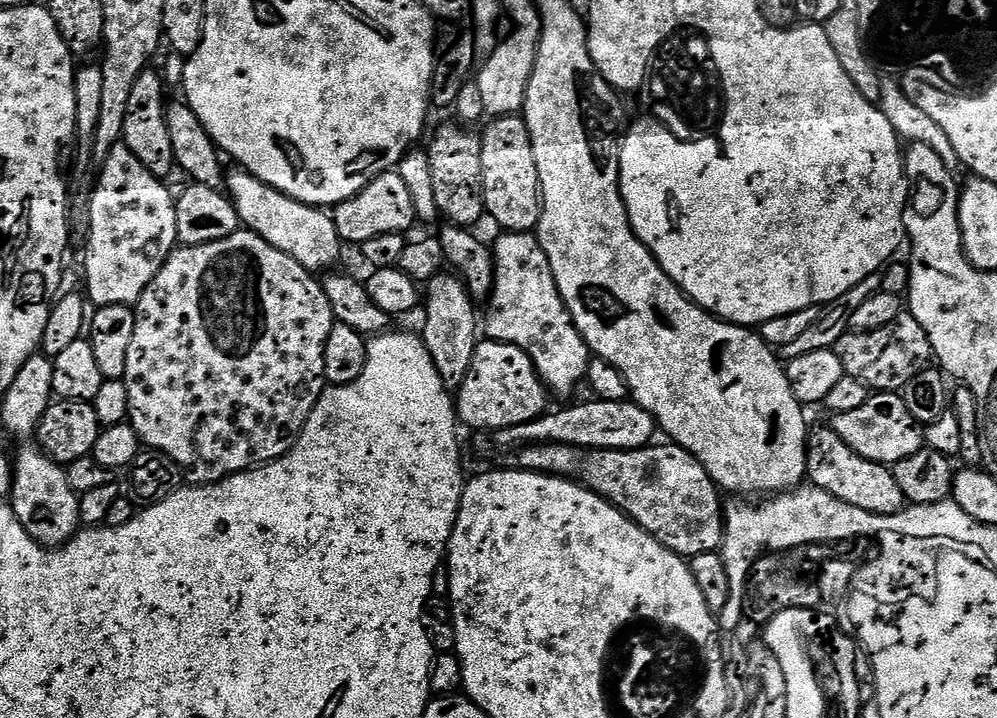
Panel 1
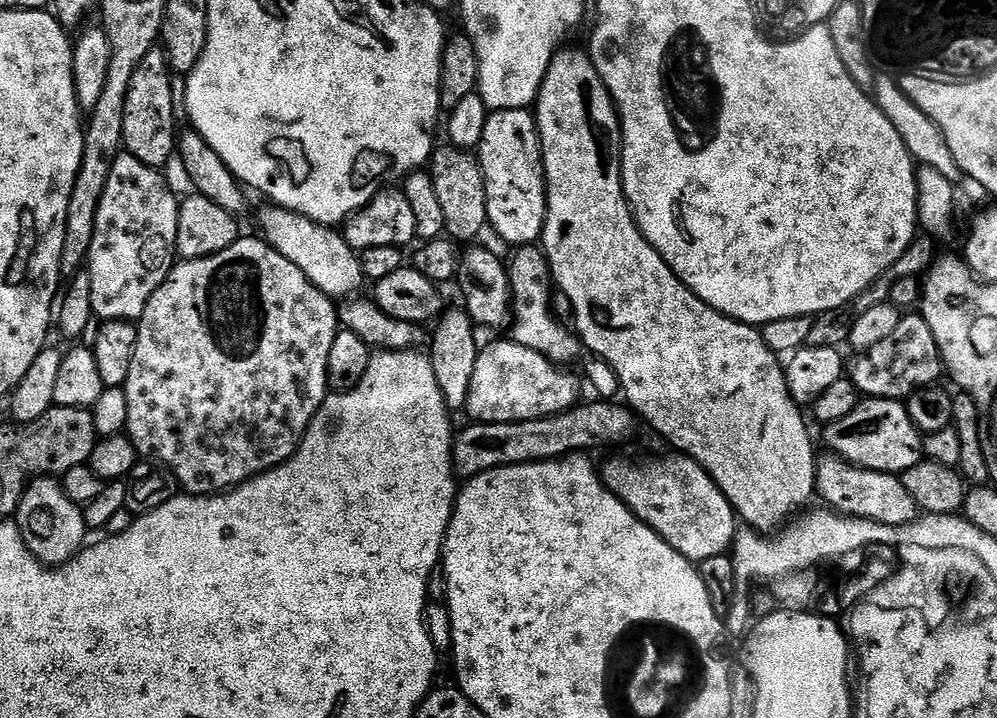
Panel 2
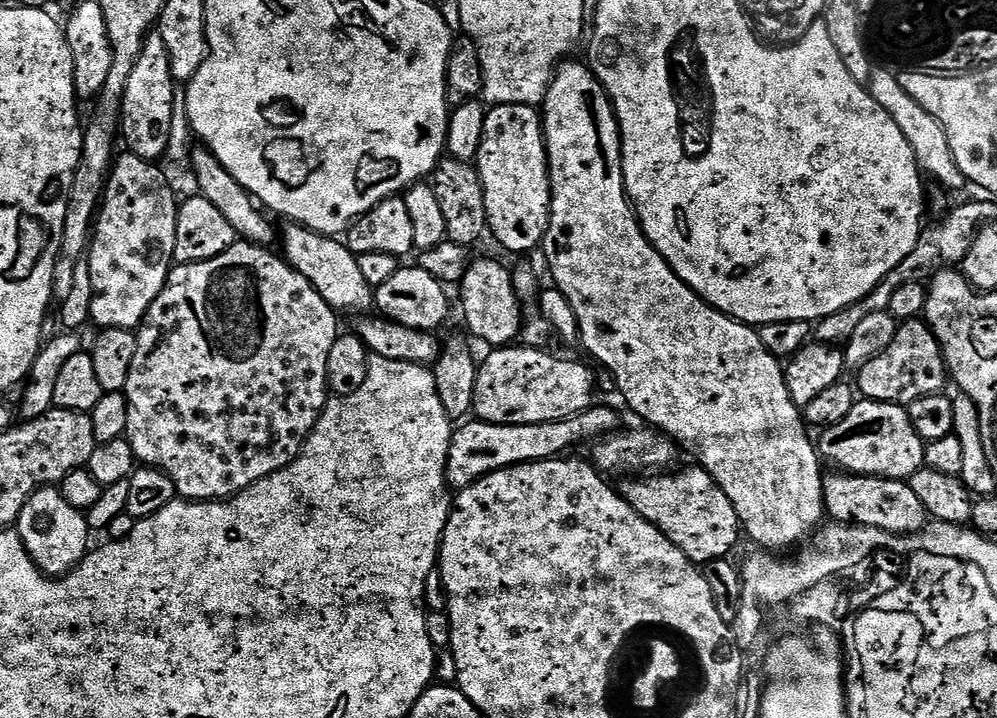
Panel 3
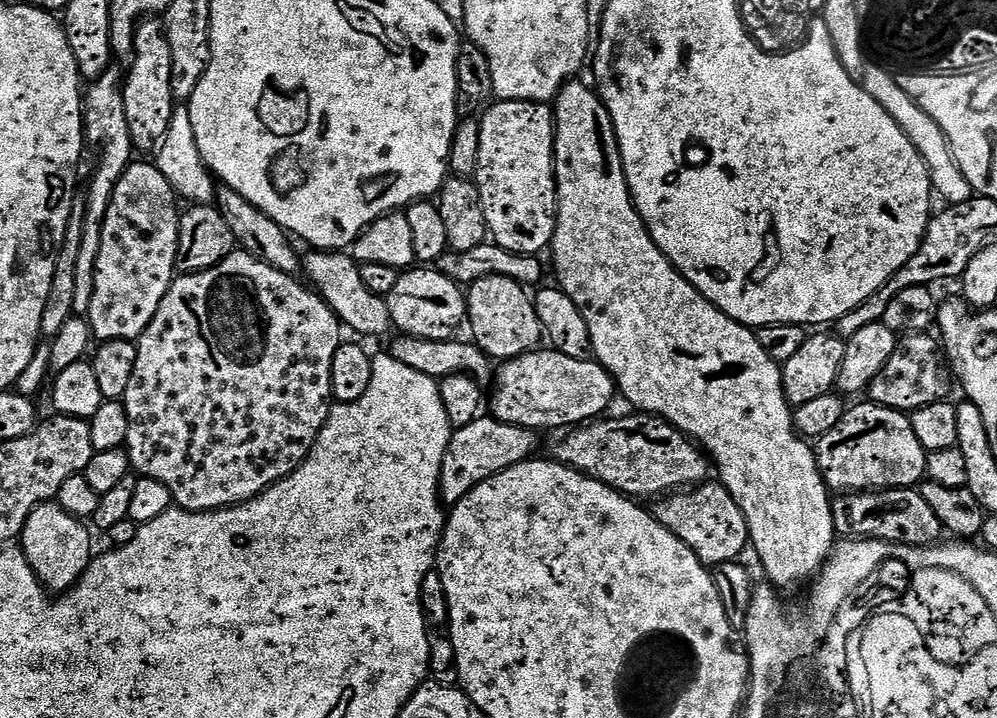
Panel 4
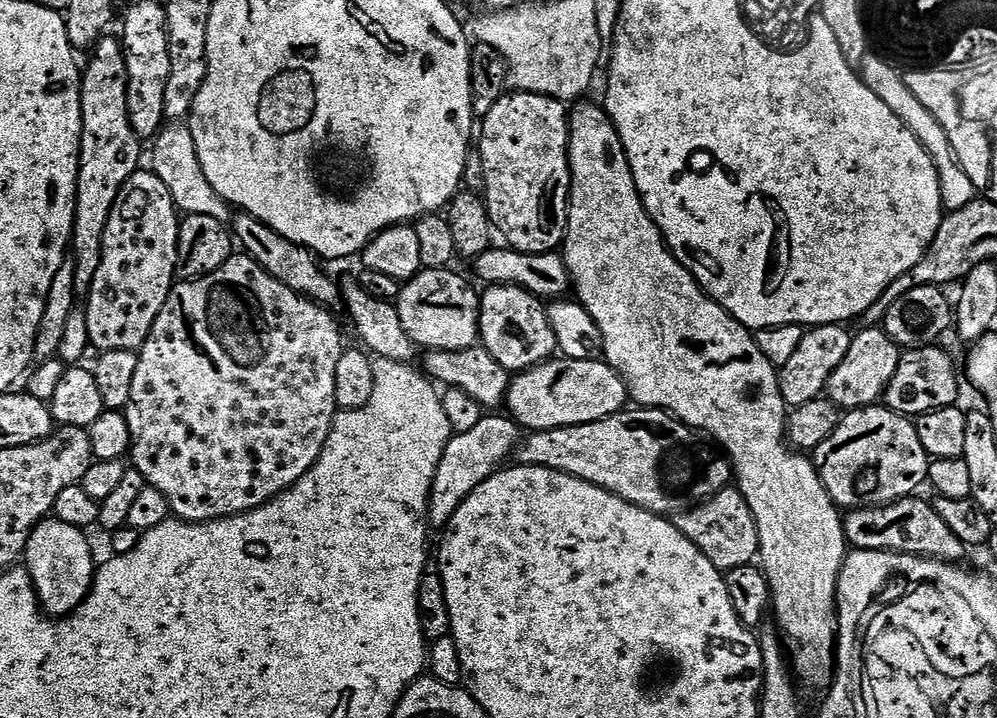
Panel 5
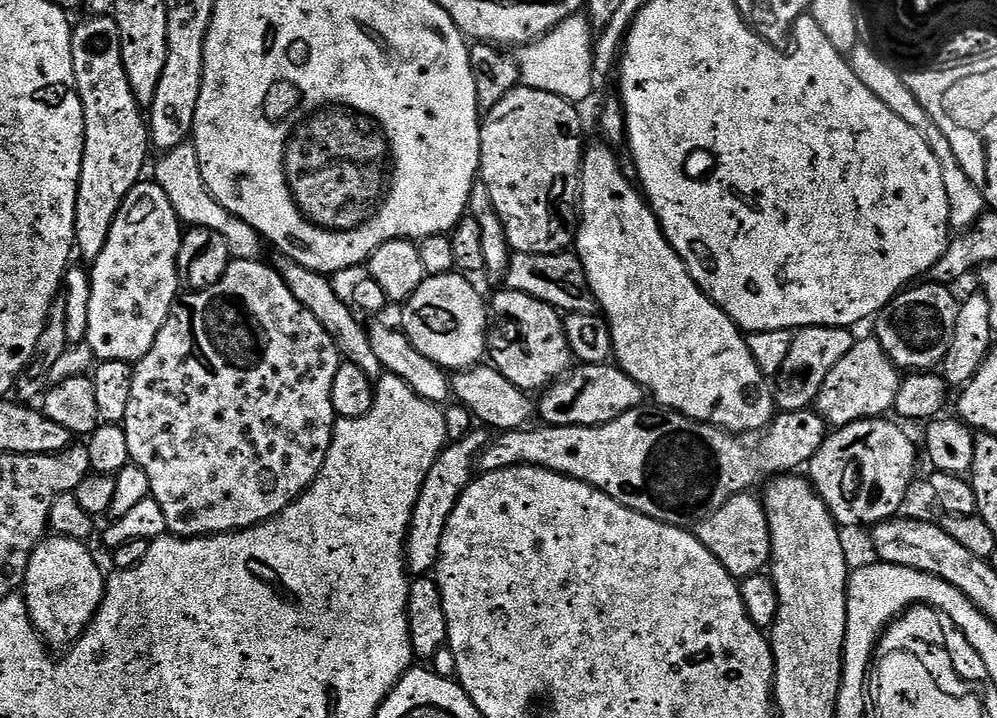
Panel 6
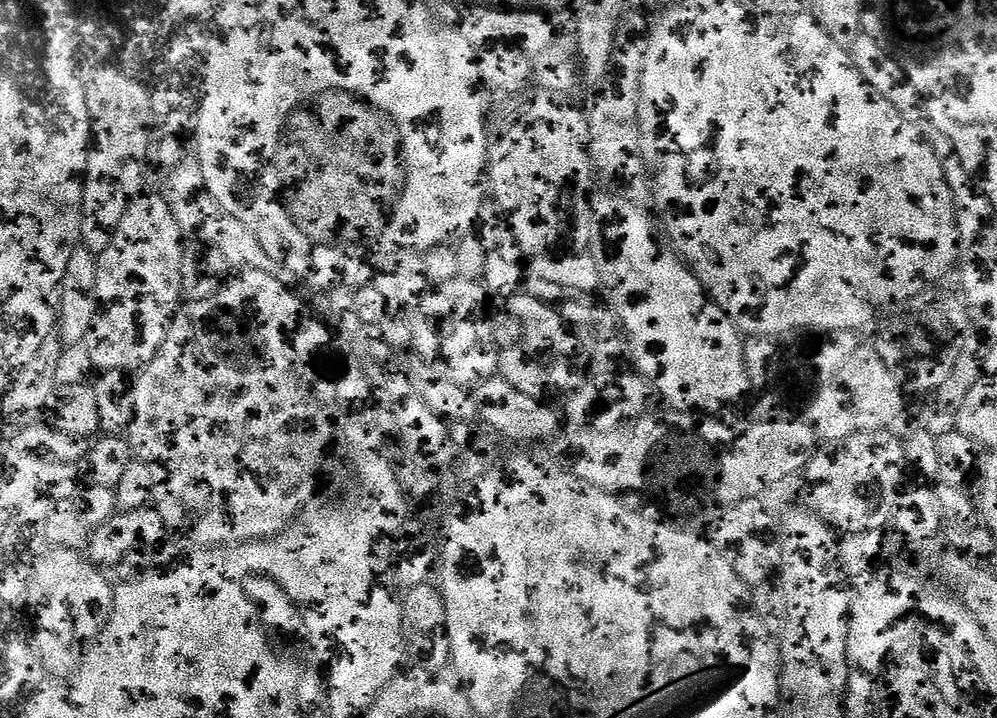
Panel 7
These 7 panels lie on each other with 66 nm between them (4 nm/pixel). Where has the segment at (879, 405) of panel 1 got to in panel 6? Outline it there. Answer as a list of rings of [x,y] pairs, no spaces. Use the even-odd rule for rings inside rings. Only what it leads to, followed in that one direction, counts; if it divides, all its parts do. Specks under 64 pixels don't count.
[[[888,418],[859,420],[847,424],[845,428],[835,429],[806,465],[812,487],[823,498],[829,514],[840,528],[875,526],[893,519],[908,496],[908,487],[916,476],[916,448],[911,438],[899,428],[901,425],[891,424],[890,421]]]

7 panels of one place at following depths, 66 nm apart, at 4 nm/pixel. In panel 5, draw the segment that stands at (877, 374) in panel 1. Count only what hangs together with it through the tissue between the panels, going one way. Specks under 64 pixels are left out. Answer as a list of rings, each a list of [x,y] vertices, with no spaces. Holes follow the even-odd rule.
[[[929,346],[913,348],[901,355],[898,370],[894,370],[894,378],[890,378],[890,386],[884,391],[882,404],[899,416],[915,418],[934,410],[957,407],[959,396],[960,380],[956,377],[955,362],[940,346]]]

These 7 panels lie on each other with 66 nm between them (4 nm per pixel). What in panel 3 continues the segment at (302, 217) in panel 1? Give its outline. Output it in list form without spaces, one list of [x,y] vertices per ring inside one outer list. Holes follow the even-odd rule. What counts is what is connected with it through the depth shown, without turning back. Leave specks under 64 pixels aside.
[[[285,223],[282,228],[282,244],[284,240],[284,249],[282,255],[293,268],[296,268],[311,282],[314,290],[318,290],[318,294],[322,294],[322,298],[334,310],[344,312],[360,312],[356,314],[364,314],[369,307],[374,304],[374,289],[366,282],[366,278],[362,278],[362,274],[358,270],[358,262],[356,261],[356,253],[351,252],[347,243],[343,239],[335,236],[323,236],[314,230],[302,227],[301,224]]]

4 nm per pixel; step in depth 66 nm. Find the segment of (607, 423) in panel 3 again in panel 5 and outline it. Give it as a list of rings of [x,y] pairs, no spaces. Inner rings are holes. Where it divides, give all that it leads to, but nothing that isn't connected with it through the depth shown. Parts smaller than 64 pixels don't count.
[[[485,414],[482,422],[478,422],[478,426],[455,433],[445,443],[442,462],[438,462],[428,503],[428,523],[433,529],[447,528],[454,510],[458,510],[458,506],[462,506],[462,502],[466,502],[472,491],[482,482],[486,482],[486,478],[500,471],[507,461],[504,460],[507,456],[509,459],[515,453],[516,446],[522,439],[522,429],[507,415],[496,415],[500,414]]]

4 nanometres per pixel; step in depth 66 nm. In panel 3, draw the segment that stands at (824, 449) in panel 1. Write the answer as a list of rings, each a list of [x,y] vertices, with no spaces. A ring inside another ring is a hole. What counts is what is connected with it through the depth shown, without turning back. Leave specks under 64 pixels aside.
[[[832,470],[824,476],[824,511],[837,524],[877,528],[896,536],[921,532],[930,517],[922,502],[902,480],[883,480],[880,476],[853,476],[843,470]]]

